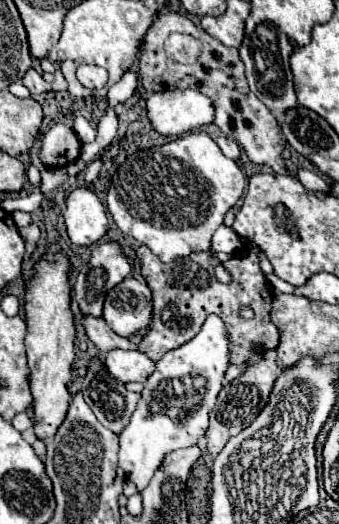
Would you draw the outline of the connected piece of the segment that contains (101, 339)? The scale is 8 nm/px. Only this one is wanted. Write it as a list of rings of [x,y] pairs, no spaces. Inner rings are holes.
[[[83,316],[83,326],[85,326],[85,332],[89,336],[89,340],[95,344],[95,348],[105,356],[107,352],[115,350],[115,348],[121,348],[121,350],[135,350],[137,346],[127,340],[127,338],[121,338],[117,336],[107,324],[103,318],[93,318],[93,316]]]

